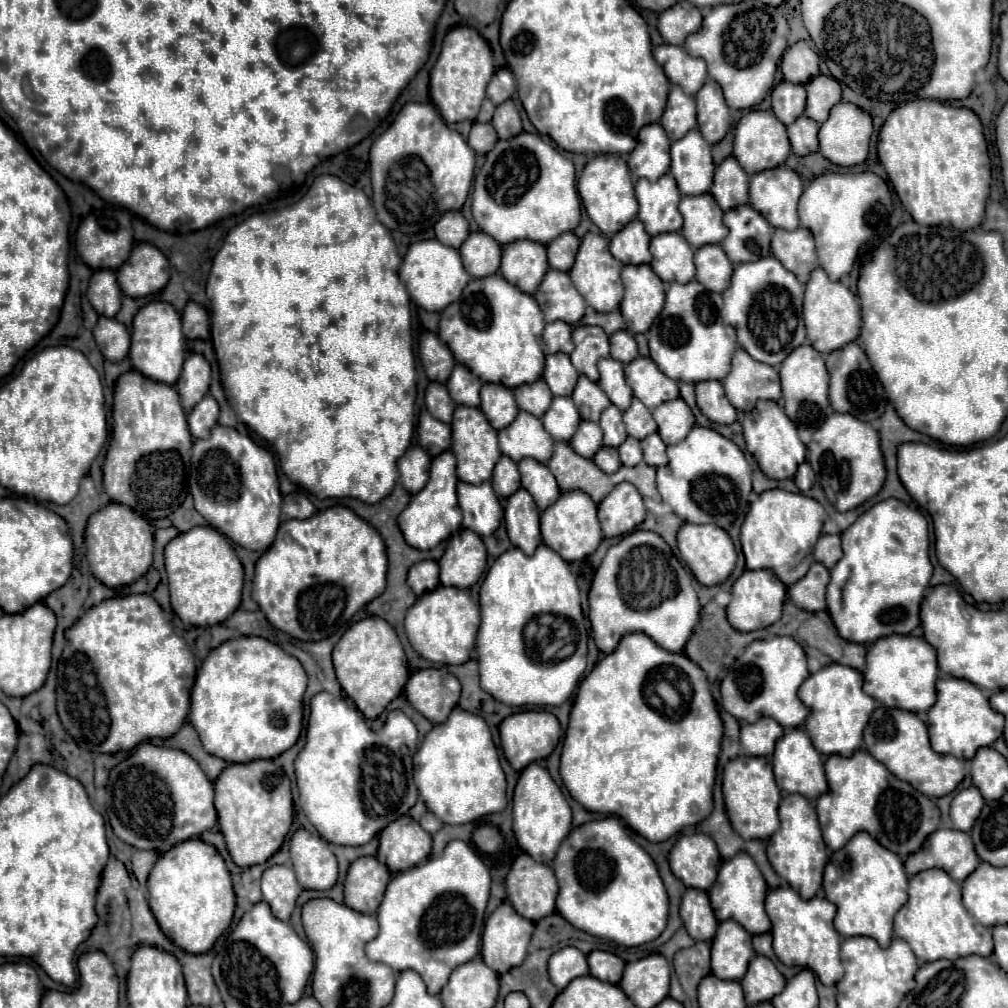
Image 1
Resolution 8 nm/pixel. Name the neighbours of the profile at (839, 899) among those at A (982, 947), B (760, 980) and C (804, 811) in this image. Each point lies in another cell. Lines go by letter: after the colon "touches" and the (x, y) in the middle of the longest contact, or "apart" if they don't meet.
A: touches (900, 907)
B: apart
C: touches (823, 871)

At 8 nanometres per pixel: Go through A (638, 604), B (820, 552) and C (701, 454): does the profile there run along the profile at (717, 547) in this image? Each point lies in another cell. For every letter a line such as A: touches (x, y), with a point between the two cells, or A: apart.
A: touches (687, 568)
B: apart
C: touches (706, 523)

